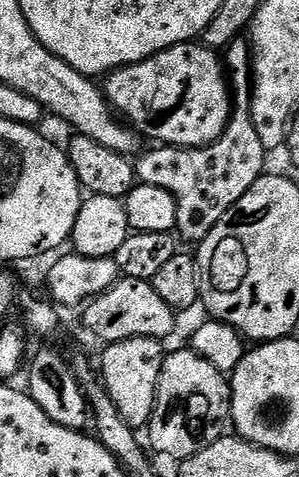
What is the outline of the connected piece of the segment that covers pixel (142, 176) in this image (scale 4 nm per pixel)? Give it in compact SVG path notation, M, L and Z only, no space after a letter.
M246 38L234 39L221 55L224 68L229 72L229 86L233 96L234 110L227 122L225 133L217 137L207 147L168 147L152 146L152 151L144 150L134 160L135 178L140 183L157 185L161 189L169 189L177 201L178 236L200 244L209 233L213 233L213 225L253 189L253 185L265 174L263 167L269 158L265 145L261 145L261 136L257 133L257 125L253 125L251 116L251 44Z

